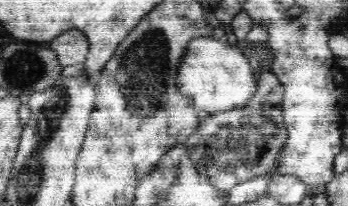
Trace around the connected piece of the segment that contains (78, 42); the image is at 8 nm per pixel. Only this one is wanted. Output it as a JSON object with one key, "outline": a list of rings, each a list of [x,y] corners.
{"outline":[[[69,29],[61,37],[50,40],[50,49],[59,57],[61,66],[73,66],[86,61],[89,52],[89,40],[79,29]]]}

